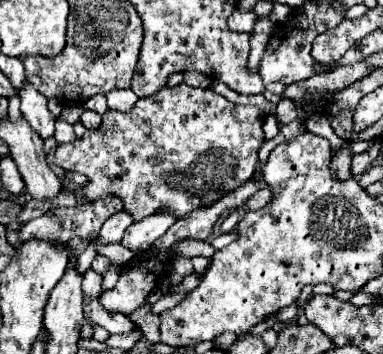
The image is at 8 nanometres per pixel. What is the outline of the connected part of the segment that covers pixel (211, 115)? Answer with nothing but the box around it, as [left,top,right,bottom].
[54,84,266,222]

